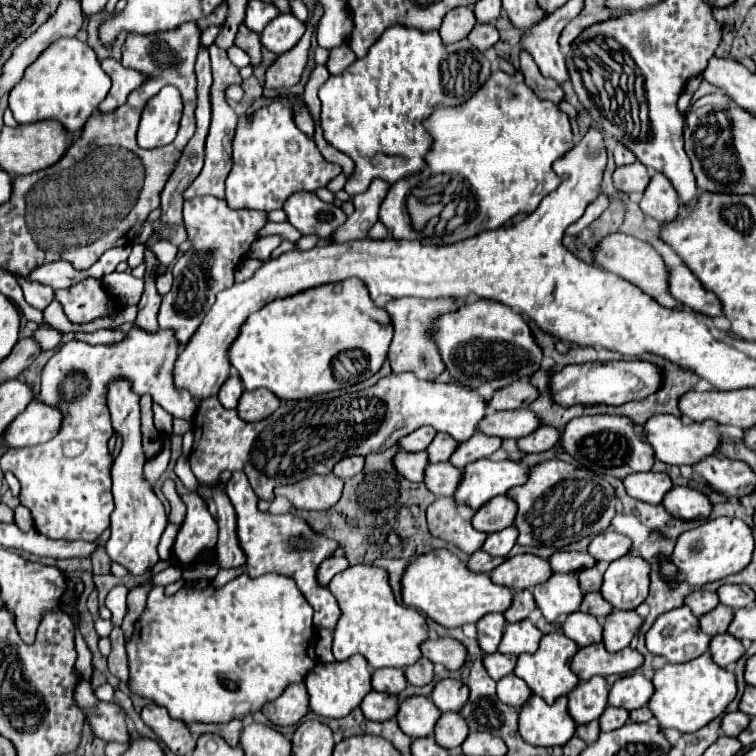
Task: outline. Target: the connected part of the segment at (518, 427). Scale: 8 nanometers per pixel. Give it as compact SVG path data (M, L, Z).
M513 409L513 411L495 411L485 415L477 431L485 435L495 435L495 437L513 437L519 439L523 435L529 435L539 427L539 419L535 417L533 411L529 409Z

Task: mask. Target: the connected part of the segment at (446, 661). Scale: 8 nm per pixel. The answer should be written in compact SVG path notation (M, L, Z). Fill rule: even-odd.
M427 639L423 645L421 645L421 655L433 663L441 663L445 665L447 669L455 671L463 665L463 659L467 655L465 647L457 641L457 639Z

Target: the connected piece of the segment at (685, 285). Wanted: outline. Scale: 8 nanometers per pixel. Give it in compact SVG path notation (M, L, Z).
M685 265L671 267L669 275L667 275L667 281L669 281L669 293L679 303L683 303L689 309L699 311L703 315L721 317L723 311L721 311L719 299L713 293L709 293L707 289L703 289L701 281Z

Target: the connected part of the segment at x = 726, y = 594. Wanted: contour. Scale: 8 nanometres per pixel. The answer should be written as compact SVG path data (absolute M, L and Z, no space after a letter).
M721 585L717 589L719 601L731 609L749 607L755 603L755 593L749 585Z

